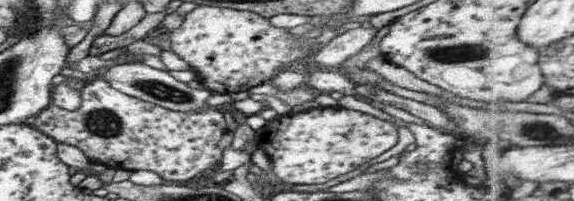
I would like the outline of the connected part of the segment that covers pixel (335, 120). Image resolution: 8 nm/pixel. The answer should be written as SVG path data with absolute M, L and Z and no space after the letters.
M317 107L277 115L256 131L256 148L272 162L272 172L282 183L322 184L346 174L396 144L396 126L370 114L344 107Z

